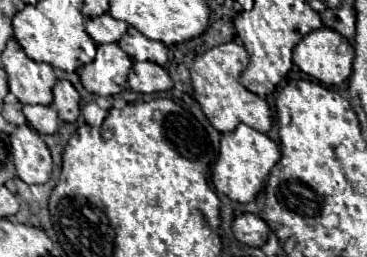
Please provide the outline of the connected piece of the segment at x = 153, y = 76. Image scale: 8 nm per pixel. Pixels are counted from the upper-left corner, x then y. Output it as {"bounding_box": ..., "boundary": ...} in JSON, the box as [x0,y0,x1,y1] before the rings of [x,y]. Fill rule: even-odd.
{"bounding_box":[128,61,174,93],"boundary":[[[134,61],[128,73],[128,85],[138,93],[156,93],[156,91],[170,91],[174,83],[164,67],[152,61],[144,61],[144,63]]]}

